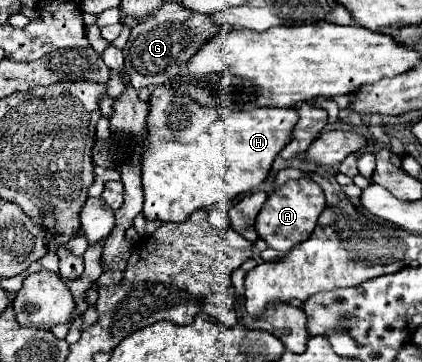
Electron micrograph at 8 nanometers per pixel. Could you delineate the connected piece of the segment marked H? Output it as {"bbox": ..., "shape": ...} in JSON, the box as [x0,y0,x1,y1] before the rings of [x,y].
{"bbox":[143,85,299,221],"shape":[[[169,85],[155,87],[149,99],[147,113],[147,145],[143,149],[143,215],[159,221],[185,221],[193,211],[205,209],[217,201],[231,201],[235,195],[249,193],[261,185],[271,169],[273,159],[289,143],[291,129],[299,119],[295,107],[255,107],[255,109],[225,109],[201,107],[187,95],[179,95]]]}

